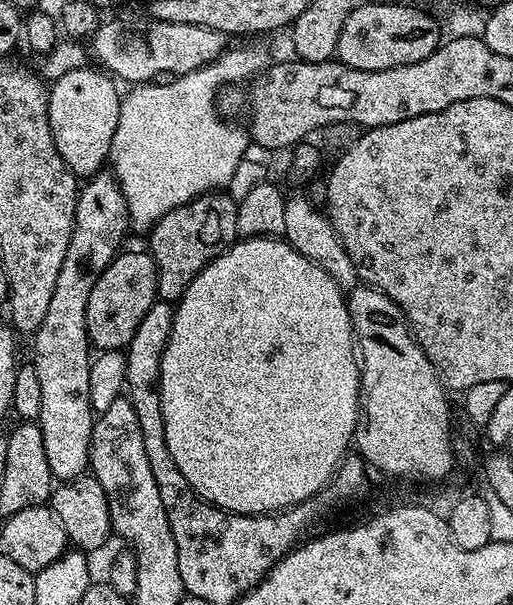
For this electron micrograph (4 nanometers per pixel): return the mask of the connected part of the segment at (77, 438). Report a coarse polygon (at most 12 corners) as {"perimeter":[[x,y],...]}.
{"perimeter":[[112,170],[88,176],[47,314],[31,339],[43,453],[89,466],[87,297],[122,250]]}

